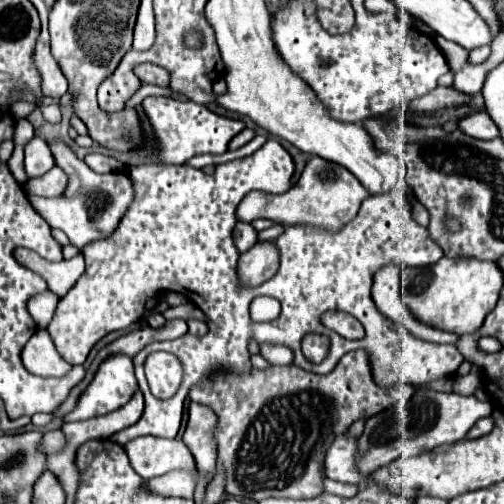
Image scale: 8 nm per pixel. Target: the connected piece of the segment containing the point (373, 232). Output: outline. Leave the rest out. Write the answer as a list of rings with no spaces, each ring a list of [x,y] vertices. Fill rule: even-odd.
[[[145,97],[141,103],[151,127],[153,127],[153,135],[155,135],[155,163],[163,163],[161,165],[139,165],[139,167],[129,167],[129,173],[133,173],[133,187],[135,187],[135,199],[133,205],[129,207],[129,211],[125,213],[125,217],[121,219],[117,231],[105,239],[105,241],[95,241],[93,245],[87,245],[83,249],[83,257],[85,257],[85,273],[79,277],[79,281],[69,289],[69,293],[59,301],[57,311],[53,315],[53,321],[49,323],[47,331],[59,351],[59,355],[71,363],[71,365],[83,365],[85,357],[89,355],[89,351],[93,349],[93,345],[97,341],[101,341],[107,333],[123,329],[123,327],[131,327],[133,323],[137,323],[137,319],[143,317],[145,311],[145,303],[149,299],[153,299],[159,291],[177,291],[177,293],[185,293],[191,303],[195,303],[207,317],[207,325],[209,331],[207,335],[199,337],[199,335],[183,335],[181,339],[173,341],[154,342],[142,349],[134,358],[134,372],[137,381],[139,381],[139,389],[145,395],[145,411],[141,415],[141,419],[115,433],[111,439],[117,441],[119,445],[125,445],[127,441],[141,437],[141,435],[153,435],[153,437],[169,437],[173,439],[181,427],[181,415],[183,415],[183,403],[189,397],[191,387],[209,381],[211,377],[219,375],[219,373],[237,373],[237,375],[247,375],[251,373],[251,361],[249,361],[249,341],[255,339],[259,345],[261,343],[273,343],[273,345],[285,345],[293,351],[295,355],[295,365],[311,371],[311,373],[331,373],[337,365],[337,361],[353,351],[353,349],[367,349],[371,353],[371,365],[373,369],[377,369],[377,377],[381,377],[381,381],[407,381],[415,387],[425,385],[435,389],[435,391],[453,391],[453,375],[457,371],[457,367],[463,363],[463,355],[455,349],[455,347],[439,347],[435,343],[425,343],[417,337],[413,337],[407,329],[403,327],[395,327],[387,317],[383,317],[377,307],[371,301],[371,285],[373,285],[373,275],[377,273],[377,269],[381,269],[383,265],[407,265],[407,267],[427,267],[433,265],[437,259],[443,257],[443,251],[429,239],[425,227],[417,225],[411,217],[411,205],[407,201],[405,195],[395,195],[395,193],[383,193],[383,195],[373,195],[369,199],[363,201],[357,217],[353,221],[349,221],[347,225],[343,225],[339,231],[327,231],[323,227],[313,228],[306,225],[290,226],[275,241],[280,252],[280,266],[275,275],[265,281],[263,285],[257,287],[247,287],[241,283],[239,275],[237,275],[237,261],[239,261],[239,251],[233,243],[233,225],[237,223],[237,205],[241,203],[241,199],[249,193],[249,191],[267,191],[267,193],[283,193],[287,189],[291,189],[291,179],[295,173],[295,163],[291,159],[291,155],[281,147],[281,143],[277,143],[277,139],[267,139],[267,143],[255,151],[249,157],[243,159],[235,159],[235,161],[227,161],[215,167],[213,175],[205,175],[199,169],[191,169],[187,165],[183,165],[187,159],[201,155],[201,153],[223,153],[227,151],[229,141],[243,131],[245,123],[239,119],[229,119],[223,115],[217,115],[213,111],[209,111],[205,105],[195,103],[195,101],[181,101],[175,97]],[[259,295],[269,295],[279,299],[281,303],[281,315],[275,321],[269,323],[257,323],[249,317],[249,305],[255,297]],[[325,311],[349,311],[351,315],[355,315],[363,327],[365,327],[365,337],[359,341],[349,341],[343,339],[341,335],[337,335],[335,331],[327,329],[321,323],[321,315]],[[305,333],[323,333],[331,339],[331,347],[329,347],[329,355],[323,363],[315,365],[311,361],[307,361],[301,353],[301,339]],[[154,351],[165,351],[167,353],[175,353],[181,363],[185,365],[185,379],[177,391],[175,397],[171,397],[169,401],[157,401],[155,397],[151,397],[151,393],[147,393],[147,379],[145,379],[144,363],[147,356]]]

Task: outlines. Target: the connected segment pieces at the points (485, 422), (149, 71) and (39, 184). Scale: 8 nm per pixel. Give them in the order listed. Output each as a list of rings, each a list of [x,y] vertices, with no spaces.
[[[485,417],[485,419],[477,421],[477,425],[473,425],[473,429],[469,431],[469,437],[471,437],[471,439],[477,439],[477,437],[481,437],[481,435],[491,433],[491,429],[493,429],[493,417]]]
[[[153,63],[135,65],[133,71],[143,83],[153,83],[153,85],[161,85],[161,87],[169,85],[169,73],[165,69],[161,69],[161,67],[153,65]]]
[[[55,165],[45,175],[33,179],[29,191],[33,191],[35,195],[41,195],[41,197],[61,197],[61,193],[65,191],[65,185],[67,185],[65,171]]]

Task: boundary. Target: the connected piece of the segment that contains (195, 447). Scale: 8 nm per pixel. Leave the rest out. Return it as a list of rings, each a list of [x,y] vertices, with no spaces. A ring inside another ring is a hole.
[[[199,403],[189,405],[189,421],[183,433],[183,441],[191,449],[197,467],[203,471],[215,471],[217,459],[217,447],[213,441],[215,423],[217,415],[211,409]]]

